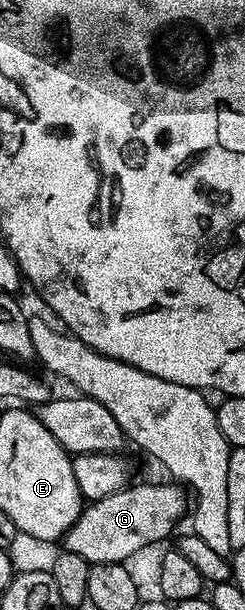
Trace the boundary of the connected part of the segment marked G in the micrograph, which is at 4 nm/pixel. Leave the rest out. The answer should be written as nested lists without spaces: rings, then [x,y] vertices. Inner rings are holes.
[[[135,483],[127,484],[126,488],[116,491],[115,493],[110,493],[104,499],[99,501],[91,501],[89,504],[83,508],[82,512],[78,514],[77,519],[66,529],[64,534],[64,545],[65,552],[71,553],[72,555],[80,555],[80,559],[89,561],[91,565],[99,565],[100,563],[126,563],[129,562],[129,557],[133,553],[138,553],[141,549],[146,549],[149,545],[154,545],[158,540],[161,539],[165,533],[170,533],[174,529],[174,524],[181,519],[182,516],[187,516],[188,513],[188,493],[183,486],[177,483],[169,483],[170,485],[134,485]]]

